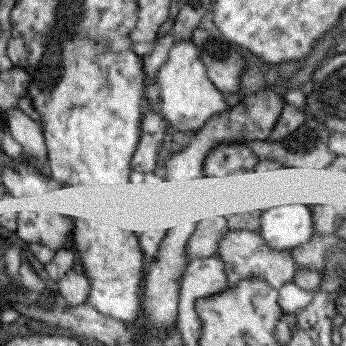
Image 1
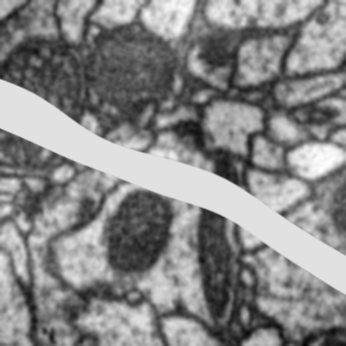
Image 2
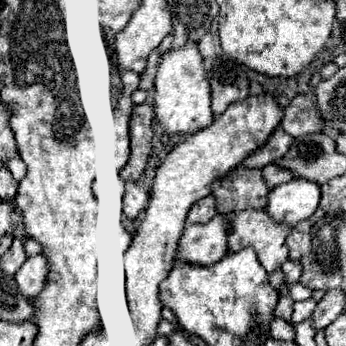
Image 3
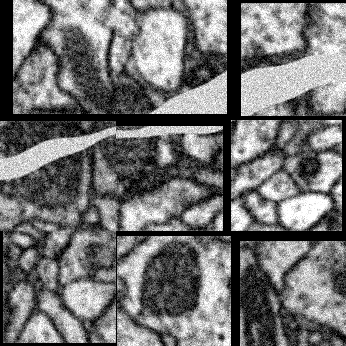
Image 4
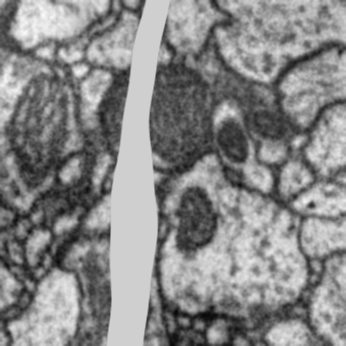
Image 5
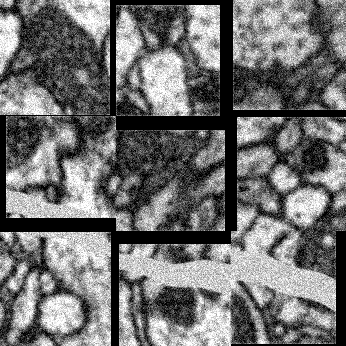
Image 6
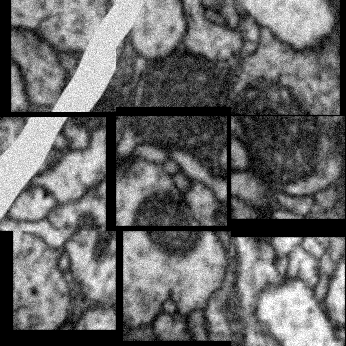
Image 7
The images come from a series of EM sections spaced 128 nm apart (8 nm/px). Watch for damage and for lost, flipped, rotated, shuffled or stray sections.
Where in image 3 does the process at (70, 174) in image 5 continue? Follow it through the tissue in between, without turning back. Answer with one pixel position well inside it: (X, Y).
(135, 201)

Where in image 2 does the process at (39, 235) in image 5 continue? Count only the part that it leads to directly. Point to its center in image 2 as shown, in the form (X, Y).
(8, 235)

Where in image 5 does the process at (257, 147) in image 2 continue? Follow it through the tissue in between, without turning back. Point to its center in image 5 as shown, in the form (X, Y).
(325, 199)

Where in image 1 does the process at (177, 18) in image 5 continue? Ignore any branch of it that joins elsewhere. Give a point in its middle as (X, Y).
(187, 97)

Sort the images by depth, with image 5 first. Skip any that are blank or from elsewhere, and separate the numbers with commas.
5, 7, 2, 4, 6, 3, 1

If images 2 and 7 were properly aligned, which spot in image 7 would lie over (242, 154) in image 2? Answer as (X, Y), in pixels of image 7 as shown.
(71, 206)

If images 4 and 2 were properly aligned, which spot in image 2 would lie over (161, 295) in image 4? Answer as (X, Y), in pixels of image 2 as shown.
(127, 254)

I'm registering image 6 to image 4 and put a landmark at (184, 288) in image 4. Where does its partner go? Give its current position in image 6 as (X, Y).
(187, 303)

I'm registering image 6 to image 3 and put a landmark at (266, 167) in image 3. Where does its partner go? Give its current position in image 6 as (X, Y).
(263, 175)

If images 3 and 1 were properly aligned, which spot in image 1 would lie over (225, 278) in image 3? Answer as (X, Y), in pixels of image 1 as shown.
(240, 291)

